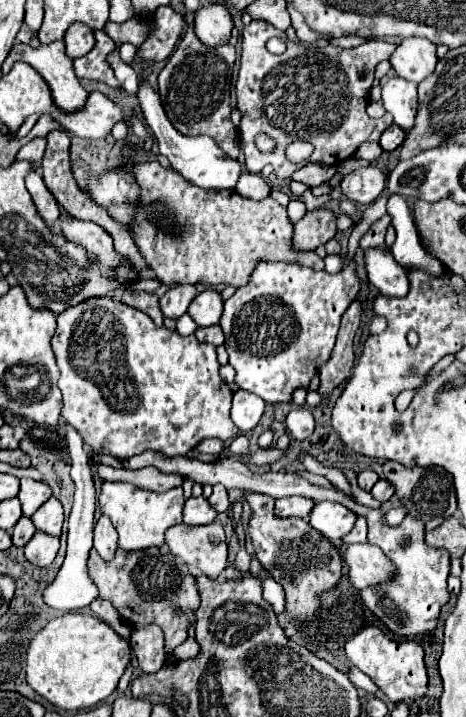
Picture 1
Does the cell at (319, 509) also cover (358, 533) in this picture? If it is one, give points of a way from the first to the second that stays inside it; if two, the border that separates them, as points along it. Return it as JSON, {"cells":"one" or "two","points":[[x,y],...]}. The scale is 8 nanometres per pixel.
{"cells":"two","points":[[342,539],[354,527],[357,517]]}

